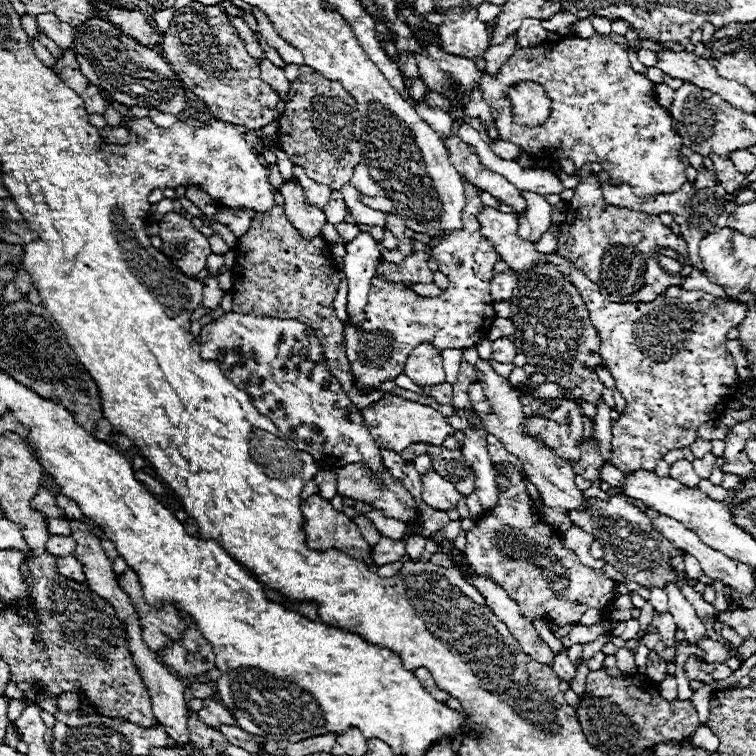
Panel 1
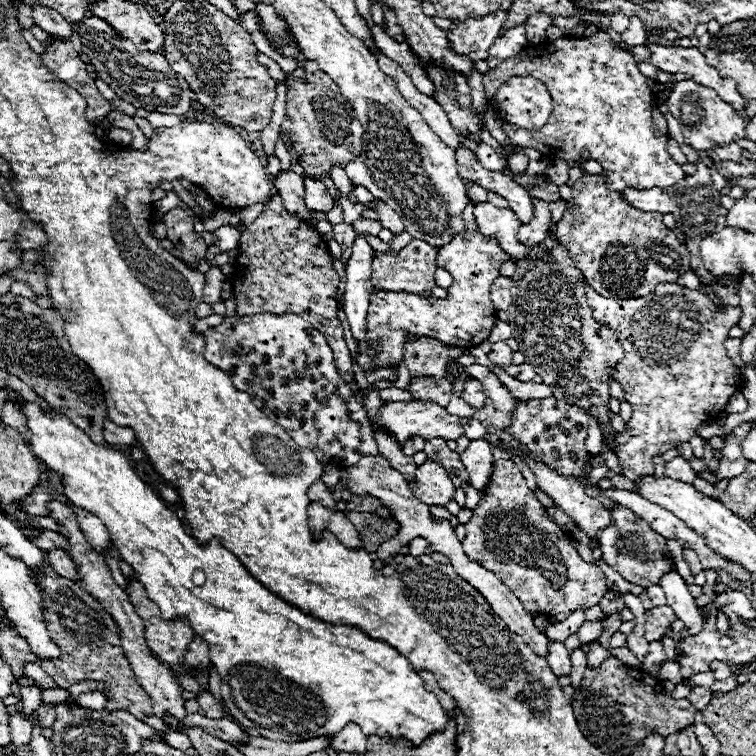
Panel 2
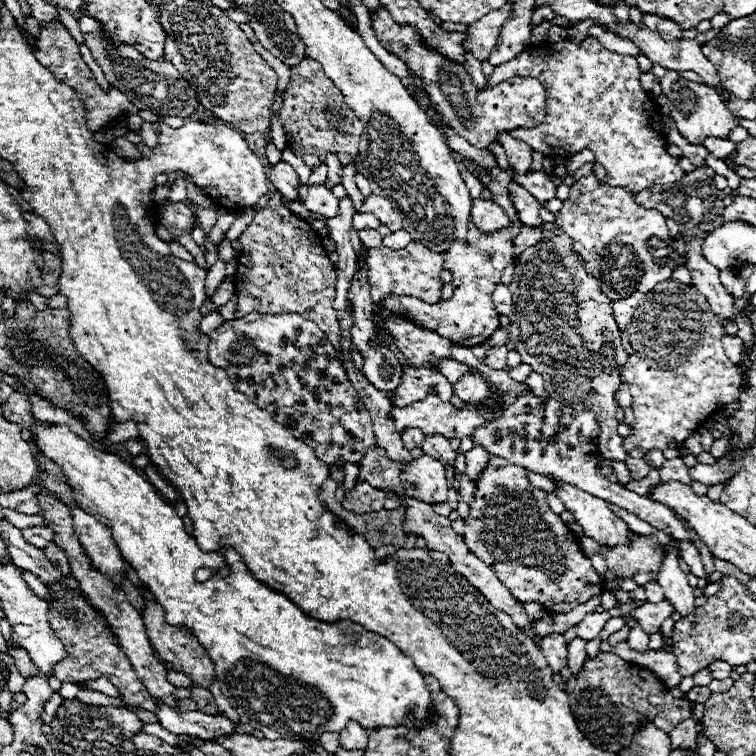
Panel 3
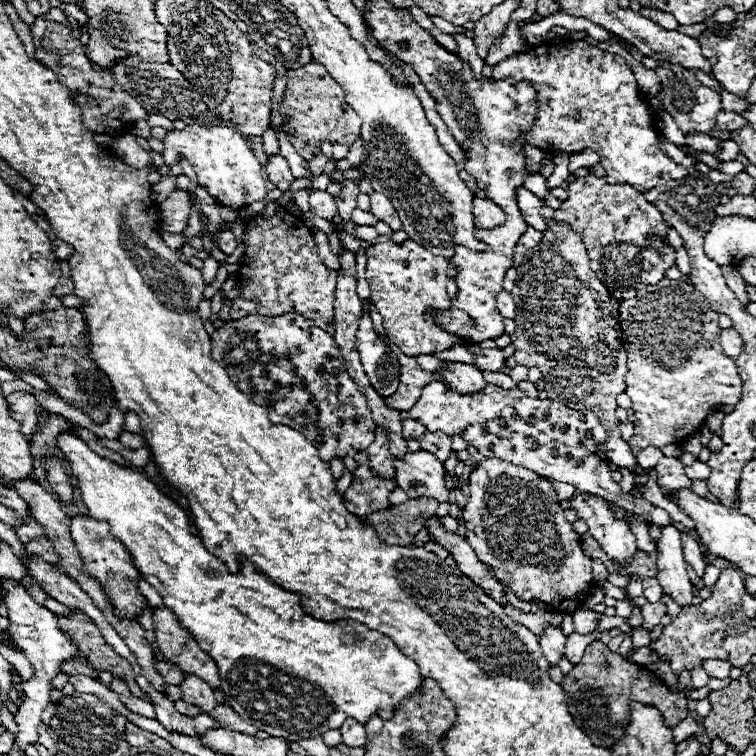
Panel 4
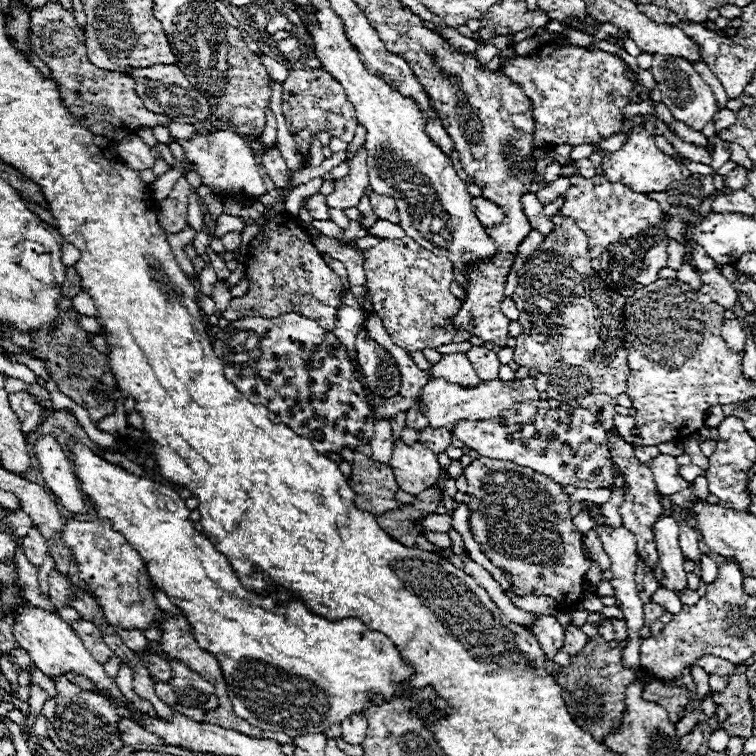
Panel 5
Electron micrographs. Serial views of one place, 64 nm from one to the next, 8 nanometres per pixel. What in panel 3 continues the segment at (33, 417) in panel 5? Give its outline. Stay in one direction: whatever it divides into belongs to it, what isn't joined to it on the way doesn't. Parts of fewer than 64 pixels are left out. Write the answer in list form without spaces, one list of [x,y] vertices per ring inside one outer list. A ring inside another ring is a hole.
[[[12,392],[10,398],[2,404],[2,416],[8,422],[14,422],[14,424],[22,426],[22,438],[26,438],[26,442],[32,440],[32,436],[30,436],[32,412],[30,412],[30,402],[28,402],[28,398],[24,394]]]

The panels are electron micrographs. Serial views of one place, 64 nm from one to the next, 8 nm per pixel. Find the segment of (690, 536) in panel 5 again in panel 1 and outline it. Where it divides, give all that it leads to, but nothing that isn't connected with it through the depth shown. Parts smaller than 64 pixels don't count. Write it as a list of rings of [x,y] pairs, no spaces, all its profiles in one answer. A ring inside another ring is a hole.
[[[686,554],[686,556],[684,556],[684,564],[686,564],[686,576],[688,576],[690,580],[698,580],[698,578],[704,574],[702,568],[700,568],[700,564],[698,564],[698,560],[696,560],[694,556]]]

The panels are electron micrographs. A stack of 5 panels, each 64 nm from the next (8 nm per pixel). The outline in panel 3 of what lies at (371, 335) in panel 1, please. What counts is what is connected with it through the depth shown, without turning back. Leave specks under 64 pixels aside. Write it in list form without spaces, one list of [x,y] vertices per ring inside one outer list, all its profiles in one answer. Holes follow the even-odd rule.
[[[492,168],[490,178],[480,178],[480,180],[492,192],[494,200],[506,210],[506,214],[510,214],[512,226],[506,230],[500,230],[500,232],[486,234],[478,230],[470,219],[468,242],[452,242],[452,248],[442,252],[442,258],[446,262],[444,268],[450,270],[454,276],[454,280],[452,280],[454,296],[450,300],[442,300],[438,304],[422,304],[422,300],[408,296],[386,296],[386,298],[382,298],[380,300],[382,310],[378,310],[378,322],[386,334],[388,334],[386,318],[390,318],[390,314],[406,314],[406,318],[414,318],[414,322],[418,322],[418,326],[422,326],[424,330],[434,330],[436,334],[442,334],[442,338],[450,338],[450,342],[456,342],[458,346],[482,344],[500,326],[500,320],[498,320],[500,314],[494,308],[492,290],[500,282],[502,270],[514,262],[510,238],[514,238],[518,234],[518,230],[522,228],[522,222],[518,222],[516,210],[508,198],[506,186],[512,182],[510,174],[502,172],[500,168]]]

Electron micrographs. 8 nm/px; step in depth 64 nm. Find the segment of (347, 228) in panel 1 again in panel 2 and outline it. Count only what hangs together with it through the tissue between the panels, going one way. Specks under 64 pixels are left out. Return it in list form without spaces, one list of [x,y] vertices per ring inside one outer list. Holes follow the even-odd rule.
[[[334,224],[334,240],[342,246],[342,258],[340,262],[346,264],[348,258],[350,258],[350,250],[352,250],[352,242],[356,238],[356,232],[350,224]]]

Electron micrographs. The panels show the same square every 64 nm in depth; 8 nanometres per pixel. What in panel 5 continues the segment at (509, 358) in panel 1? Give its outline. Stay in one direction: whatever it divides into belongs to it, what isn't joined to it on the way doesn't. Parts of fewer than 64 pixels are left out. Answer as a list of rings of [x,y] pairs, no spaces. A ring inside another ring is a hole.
[[[474,346],[472,350],[468,350],[468,360],[474,366],[474,370],[478,372],[478,376],[482,380],[490,380],[498,376],[498,368],[500,368],[500,360],[498,354],[494,350],[482,348],[482,346]]]

